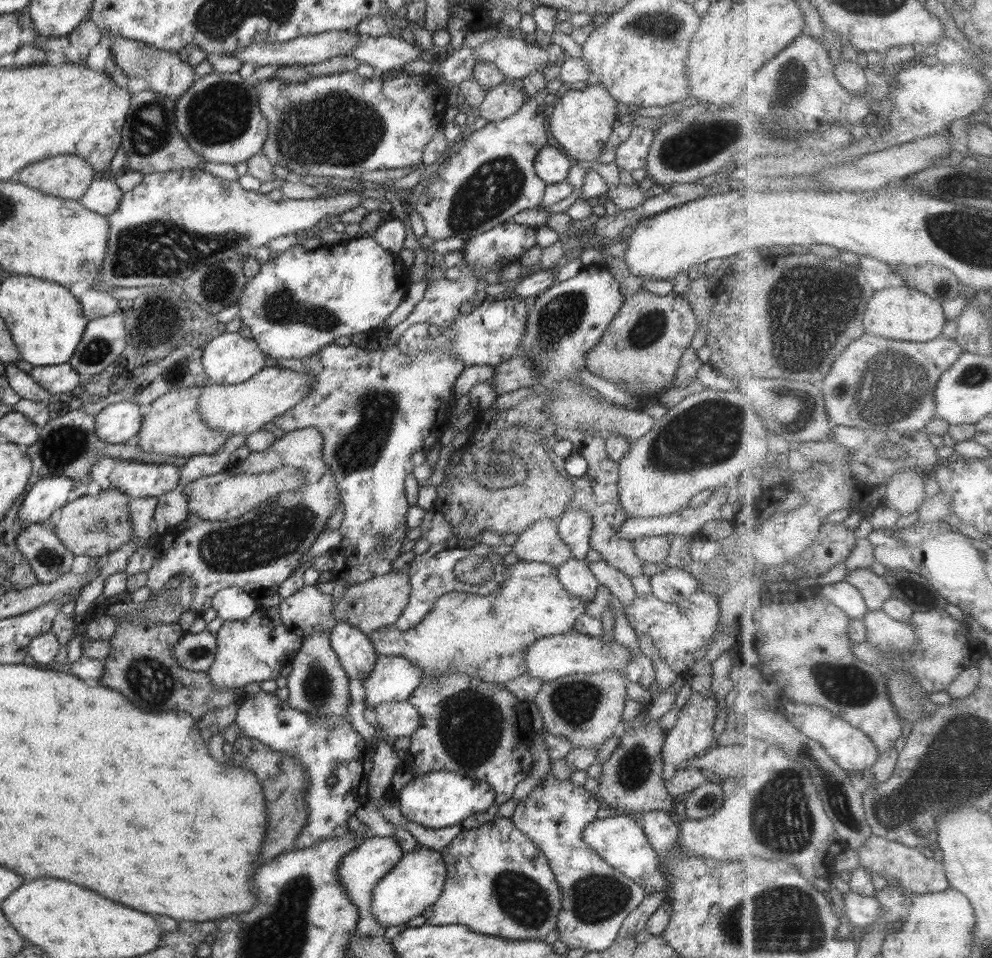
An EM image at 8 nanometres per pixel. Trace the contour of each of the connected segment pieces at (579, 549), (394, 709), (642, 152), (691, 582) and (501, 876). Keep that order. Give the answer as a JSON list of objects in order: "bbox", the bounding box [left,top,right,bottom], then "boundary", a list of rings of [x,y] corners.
[{"bbox":[557,509,592,559],"boundary":[[[578,509],[563,514],[557,521],[562,542],[570,548],[572,556],[586,559],[592,532],[592,517],[588,511]]]},{"bbox":[374,701,420,736],"boundary":[[[408,701],[383,702],[374,709],[380,723],[378,728],[388,736],[410,736],[420,726],[417,708]]]},{"bbox":[616,125,655,172],"boundary":[[[634,125],[629,138],[616,148],[617,166],[626,172],[645,168],[645,158],[654,137],[655,133],[652,130],[645,130],[641,126]]]},{"bbox":[649,567,698,602],"boundary":[[[670,567],[649,576],[651,593],[664,602],[680,601],[691,596],[698,589],[698,580],[691,569]]]},{"bbox":[422,816,562,940],"boundary":[[[496,816],[482,826],[464,829],[440,850],[447,878],[442,895],[422,916],[426,923],[435,926],[461,925],[477,934],[508,940],[543,940],[557,928],[558,914],[562,912],[562,890],[556,881],[546,856],[512,822]]]}]

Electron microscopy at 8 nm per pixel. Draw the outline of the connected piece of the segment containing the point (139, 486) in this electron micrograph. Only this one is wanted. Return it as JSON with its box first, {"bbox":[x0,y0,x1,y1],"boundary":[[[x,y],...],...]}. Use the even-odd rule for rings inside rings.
{"bbox":[89,457,181,498],"boundary":[[[104,457],[96,463],[89,474],[94,490],[115,488],[128,495],[129,498],[158,498],[174,490],[181,482],[181,470],[174,464],[166,463],[134,463]]]}

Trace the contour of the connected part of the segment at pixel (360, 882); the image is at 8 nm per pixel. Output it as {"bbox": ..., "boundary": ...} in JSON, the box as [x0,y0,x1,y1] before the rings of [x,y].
{"bbox":[338,836,404,937],"boundary":[[[371,836],[365,838],[358,846],[355,846],[350,854],[344,855],[344,860],[340,862],[338,879],[340,879],[340,883],[342,883],[342,887],[344,887],[346,895],[350,897],[352,904],[357,906],[358,926],[356,926],[356,932],[358,934],[365,937],[384,937],[386,933],[384,926],[370,912],[372,891],[374,891],[374,887],[378,885],[378,882],[385,874],[388,874],[402,860],[402,855],[404,855],[402,847],[395,838],[390,836]]]}

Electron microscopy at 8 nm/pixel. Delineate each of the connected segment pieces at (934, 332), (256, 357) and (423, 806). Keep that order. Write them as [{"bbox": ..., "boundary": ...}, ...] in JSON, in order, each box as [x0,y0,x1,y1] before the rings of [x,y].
[{"bbox":[865,283,949,342],"boundary":[[[896,283],[896,288],[885,288],[872,297],[865,316],[867,332],[879,337],[900,341],[928,342],[945,334],[949,323],[944,303],[922,290]]]},{"bbox":[201,331,266,385],"boundary":[[[226,331],[208,342],[203,350],[201,363],[211,384],[236,385],[247,382],[261,372],[266,364],[266,356],[254,339],[241,336],[238,332]]]},{"bbox":[395,770,495,828],"boundary":[[[438,770],[418,775],[397,792],[395,801],[408,820],[426,828],[446,828],[461,824],[470,814],[484,812],[495,801],[495,793],[485,781],[466,778],[461,774]]]}]

